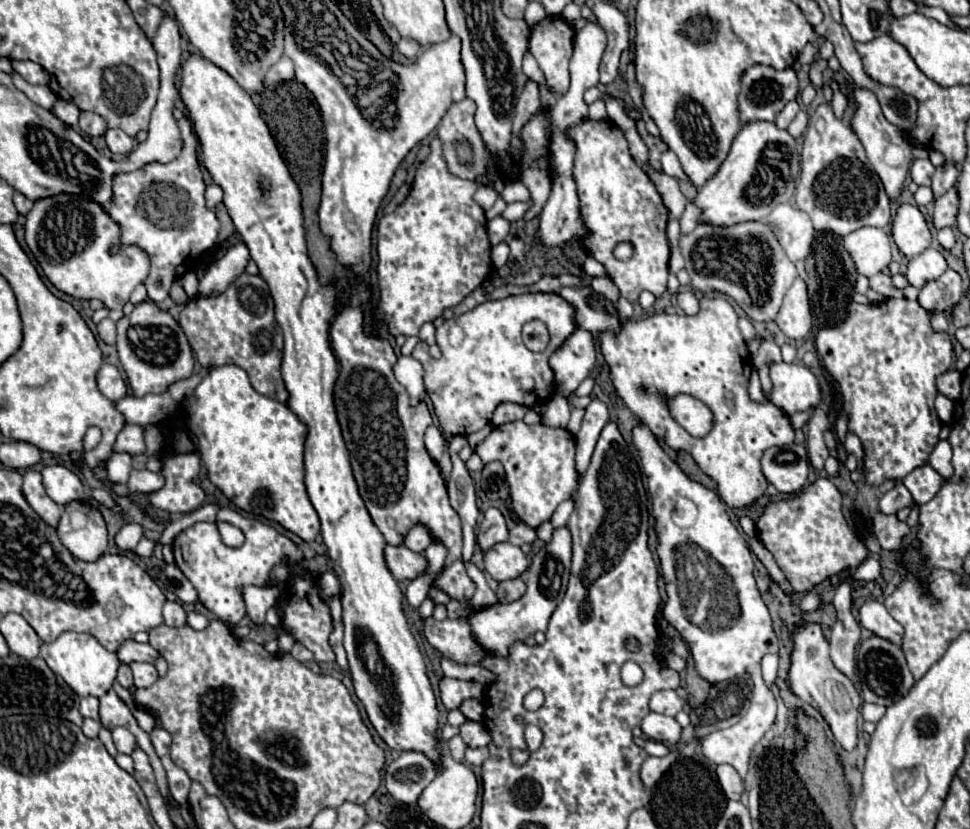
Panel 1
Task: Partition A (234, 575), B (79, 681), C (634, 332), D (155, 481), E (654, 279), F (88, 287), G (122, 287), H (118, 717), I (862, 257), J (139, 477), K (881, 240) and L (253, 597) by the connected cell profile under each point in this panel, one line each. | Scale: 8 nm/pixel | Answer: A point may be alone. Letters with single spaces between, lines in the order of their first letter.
A
B
C
D J
E
F G
H
I K
L

